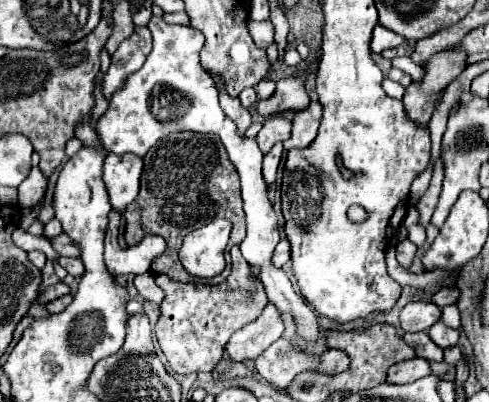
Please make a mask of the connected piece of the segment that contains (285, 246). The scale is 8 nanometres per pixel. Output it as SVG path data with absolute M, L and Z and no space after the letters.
M283 237L281 243L277 245L275 253L273 253L273 263L275 263L277 267L283 267L283 265L289 263L289 261L291 261L291 245L289 245L287 239Z

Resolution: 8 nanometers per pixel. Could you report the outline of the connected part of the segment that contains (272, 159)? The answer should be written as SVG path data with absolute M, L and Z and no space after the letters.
M277 143L265 157L263 157L263 177L267 181L267 185L271 185L277 177L277 167L281 163L281 157L283 157L283 145Z

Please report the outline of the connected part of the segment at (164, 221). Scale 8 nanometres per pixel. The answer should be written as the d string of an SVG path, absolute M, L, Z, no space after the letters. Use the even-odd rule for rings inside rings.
M171 133L163 137L147 155L143 157L143 175L141 175L141 191L137 199L125 209L125 243L127 247L137 245L143 235L161 235L167 241L167 249L151 261L153 273L165 273L171 279L179 283L209 283L217 285L227 279L231 272L230 249L233 245L241 243L245 237L245 213L243 213L243 201L239 191L239 175L233 167L233 163L227 157L227 149L223 147L219 135L213 133ZM213 219L229 219L232 230L225 252L226 267L223 273L207 278L195 279L191 277L177 253L181 247L183 237L203 227L205 223Z

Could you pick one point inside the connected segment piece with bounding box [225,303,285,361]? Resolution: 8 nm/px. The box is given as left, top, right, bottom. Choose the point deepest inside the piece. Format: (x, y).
(247, 343)

